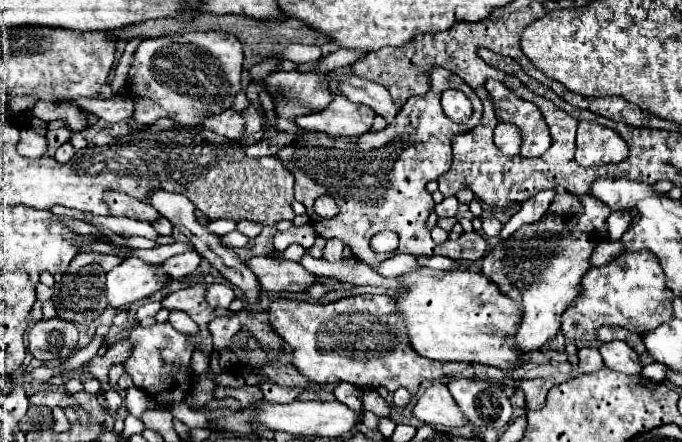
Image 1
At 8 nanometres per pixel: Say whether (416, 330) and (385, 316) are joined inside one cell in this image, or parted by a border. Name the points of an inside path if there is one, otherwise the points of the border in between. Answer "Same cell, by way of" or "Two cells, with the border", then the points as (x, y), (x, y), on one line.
Two cells, with the border (392, 298), (395, 303), (395, 312), (403, 319), (409, 344), (417, 354), (431, 360), (440, 360), (441, 362), (465, 361), (474, 363)

